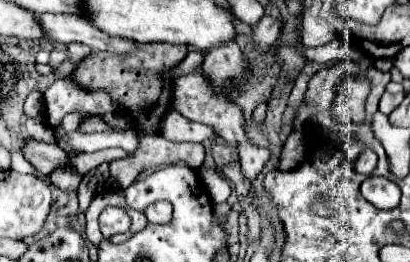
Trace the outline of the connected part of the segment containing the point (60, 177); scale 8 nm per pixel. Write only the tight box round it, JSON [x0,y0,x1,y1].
[48,171,80,193]

